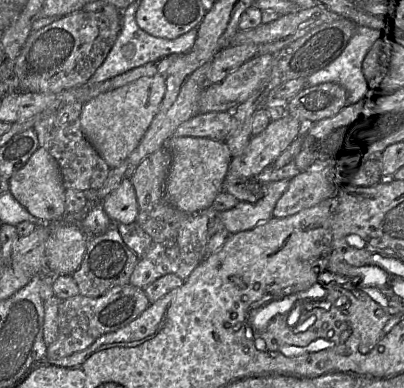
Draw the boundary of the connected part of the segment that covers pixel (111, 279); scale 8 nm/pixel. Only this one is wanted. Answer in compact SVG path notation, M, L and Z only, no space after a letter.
M91 203L81 216L64 216L64 220L77 223L85 235L85 255L80 266L71 275L77 283L80 294L92 298L99 297L116 286L128 284L139 261L139 257L123 241L117 229L118 223L112 221L112 225L102 234L88 235L85 232L83 220L92 209L103 209L100 203Z

